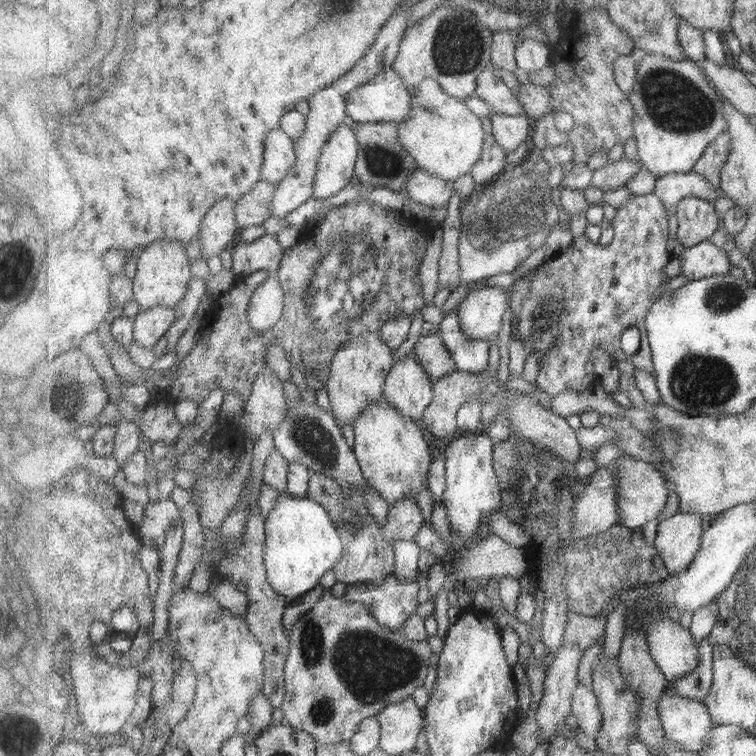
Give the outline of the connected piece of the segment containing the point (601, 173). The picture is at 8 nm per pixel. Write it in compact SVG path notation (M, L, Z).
M622 156L617 162L608 161L606 165L593 172L593 179L589 186L605 190L615 190L625 186L633 180L640 171L645 169L638 158L629 160Z

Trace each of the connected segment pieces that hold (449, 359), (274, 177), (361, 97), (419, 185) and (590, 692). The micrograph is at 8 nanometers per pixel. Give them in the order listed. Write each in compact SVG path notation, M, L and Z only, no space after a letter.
M423 333L413 350L434 382L458 371L455 358L445 347L441 334Z
M280 126L269 131L265 144L262 178L278 185L297 161L296 139L291 138Z
M385 68L373 82L357 86L348 94L347 114L355 123L382 123L408 120L412 112L413 94L409 91L405 79L393 68Z
M419 169L407 182L405 192L421 205L441 208L441 206L448 206L453 192L455 192L455 181L437 178L431 173Z
M579 681L577 690L573 692L573 707L571 707L571 710L577 718L577 726L583 729L583 733L596 739L597 731L603 723L603 714L594 689L587 688L585 684Z

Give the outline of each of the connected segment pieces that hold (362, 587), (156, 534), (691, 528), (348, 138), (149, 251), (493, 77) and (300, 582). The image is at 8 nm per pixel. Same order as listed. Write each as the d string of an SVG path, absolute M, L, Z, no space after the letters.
M389 575L377 585L354 584L345 588L344 598L363 603L375 615L375 619L391 629L402 629L419 606L417 581L401 581L397 575Z
M171 497L158 500L153 506L145 508L145 518L139 524L139 534L143 545L153 545L161 547L165 532L171 526L171 523L182 524L181 509L175 505Z
M679 511L658 523L653 542L670 574L685 572L701 548L703 516Z
M343 124L331 134L321 154L313 197L327 199L351 184L351 178L356 174L359 150L359 139L352 127Z
M157 240L143 249L137 258L137 269L134 276L135 300L139 309L149 310L155 306L175 308L189 288L193 278L193 262L187 254L187 246L181 241Z
M493 66L480 74L475 94L479 96L479 99L491 104L495 114L525 115L523 103L517 99L511 88L492 69L494 69Z
M290 493L282 494L277 507L266 517L265 568L272 587L287 598L297 598L319 586L321 578L333 571L339 561L344 558L345 545L337 530L336 522L319 502L308 497L297 497Z

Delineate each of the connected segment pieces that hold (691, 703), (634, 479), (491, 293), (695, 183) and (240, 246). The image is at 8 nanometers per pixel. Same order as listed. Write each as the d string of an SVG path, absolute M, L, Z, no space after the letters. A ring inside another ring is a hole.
M666 691L659 700L659 715L665 735L683 746L683 750L701 753L711 734L713 717L703 701Z
M628 456L619 458L616 462L619 463L619 524L630 529L641 529L647 522L661 516L661 512L667 508L669 492L672 490L667 485L667 477L653 463Z
M482 286L471 291L458 305L461 328L471 339L482 342L499 340L507 300L506 288Z
M692 171L689 174L672 174L659 177L656 182L656 195L661 197L663 204L669 211L669 235L675 236L678 232L677 207L687 197L699 197L709 201L725 196L721 187L715 187L709 179Z
M266 234L255 242L236 242L231 270L240 278L256 273L276 272L286 250L277 234Z

